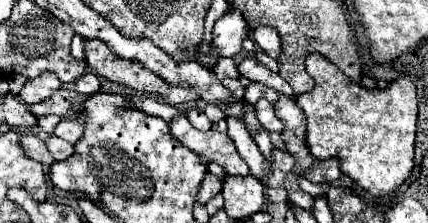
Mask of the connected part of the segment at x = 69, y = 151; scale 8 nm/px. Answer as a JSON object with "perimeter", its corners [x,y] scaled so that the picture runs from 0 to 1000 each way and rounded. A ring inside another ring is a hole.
{"perimeter":[[[119,605],[105,641],[110,641],[110,668],[119,677],[119,695],[129,704],[129,722],[152,722],[157,704],[171,695],[171,668],[175,668],[171,641],[157,641],[147,623],[133,623],[129,605]]]}

